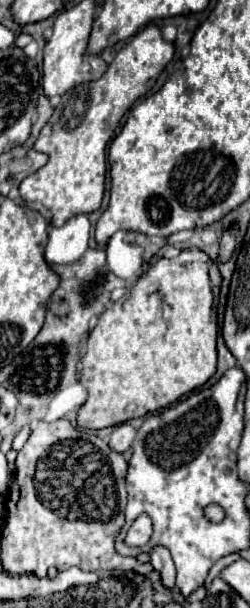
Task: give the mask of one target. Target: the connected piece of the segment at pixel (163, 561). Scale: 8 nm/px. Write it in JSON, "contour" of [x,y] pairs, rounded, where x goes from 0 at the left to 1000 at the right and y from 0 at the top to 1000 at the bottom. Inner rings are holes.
{"contour":[[[644,900],[612,903],[596,929],[612,933],[612,939],[628,939],[644,946],[652,965],[668,965],[668,969],[700,965],[700,929],[692,929],[668,903],[644,903]]]}

